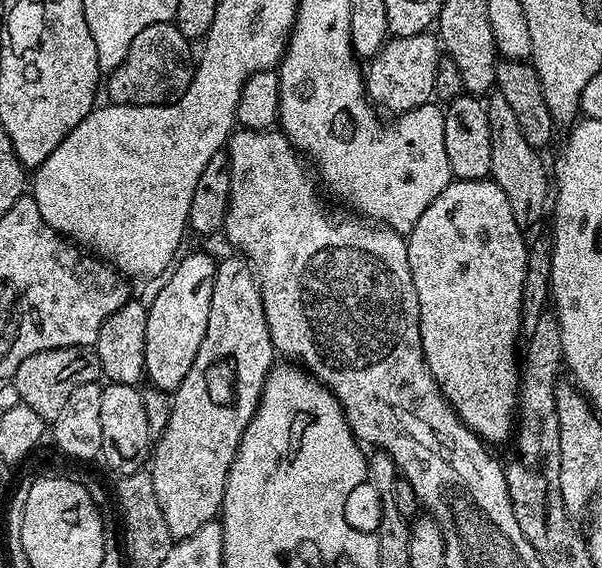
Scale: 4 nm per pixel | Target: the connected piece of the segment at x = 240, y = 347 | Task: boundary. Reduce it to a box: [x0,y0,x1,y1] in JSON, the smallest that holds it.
[150,256,274,539]

